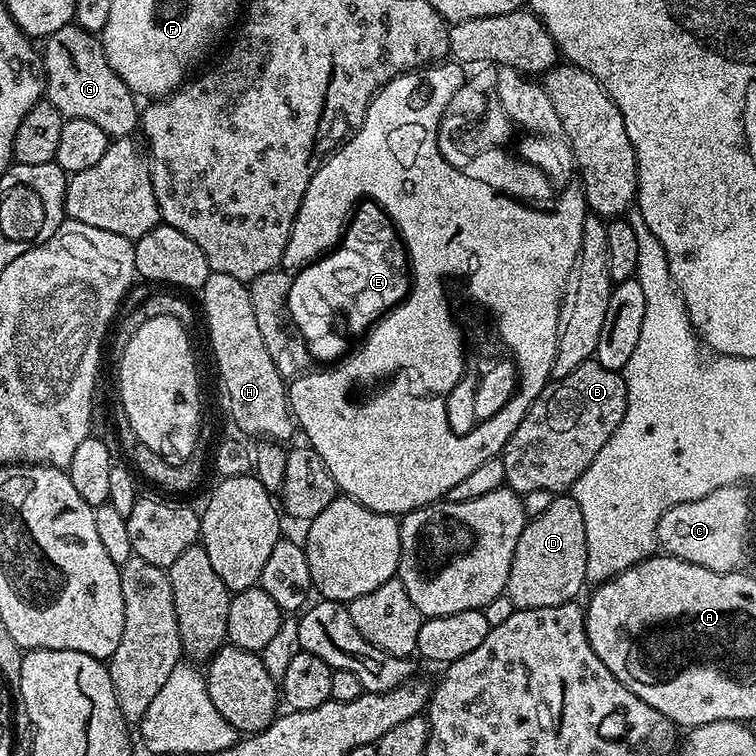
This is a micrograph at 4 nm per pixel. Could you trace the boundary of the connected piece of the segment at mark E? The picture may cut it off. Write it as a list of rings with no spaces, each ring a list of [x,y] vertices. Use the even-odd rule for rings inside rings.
[[[361,201],[351,213],[337,246],[299,269],[288,295],[288,313],[319,363],[339,361],[351,347],[348,335],[361,337],[407,296],[410,264],[399,233],[376,201]]]

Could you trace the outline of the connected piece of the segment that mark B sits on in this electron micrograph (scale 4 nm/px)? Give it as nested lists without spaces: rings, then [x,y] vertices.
[[[595,358],[570,370],[566,378],[549,380],[504,447],[507,487],[521,494],[534,490],[567,493],[586,466],[594,462],[594,454],[606,446],[610,434],[618,430],[627,405],[628,387],[623,375],[606,370]]]

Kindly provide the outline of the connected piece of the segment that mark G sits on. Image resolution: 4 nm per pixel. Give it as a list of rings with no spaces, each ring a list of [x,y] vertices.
[[[74,22],[62,26],[62,30],[54,30],[42,44],[42,71],[44,73],[44,91],[47,100],[69,120],[86,118],[86,122],[94,122],[110,138],[130,136],[137,131],[141,109],[136,108],[137,97],[118,78],[118,74],[110,66],[104,53],[104,45],[99,35],[79,28]]]

